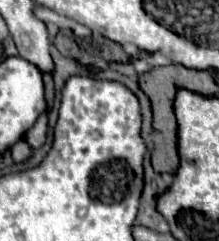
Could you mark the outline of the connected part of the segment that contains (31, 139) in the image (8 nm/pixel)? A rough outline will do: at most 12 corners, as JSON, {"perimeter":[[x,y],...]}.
{"perimeter":[[46,112],[25,134],[25,141],[34,149],[46,141]]}

